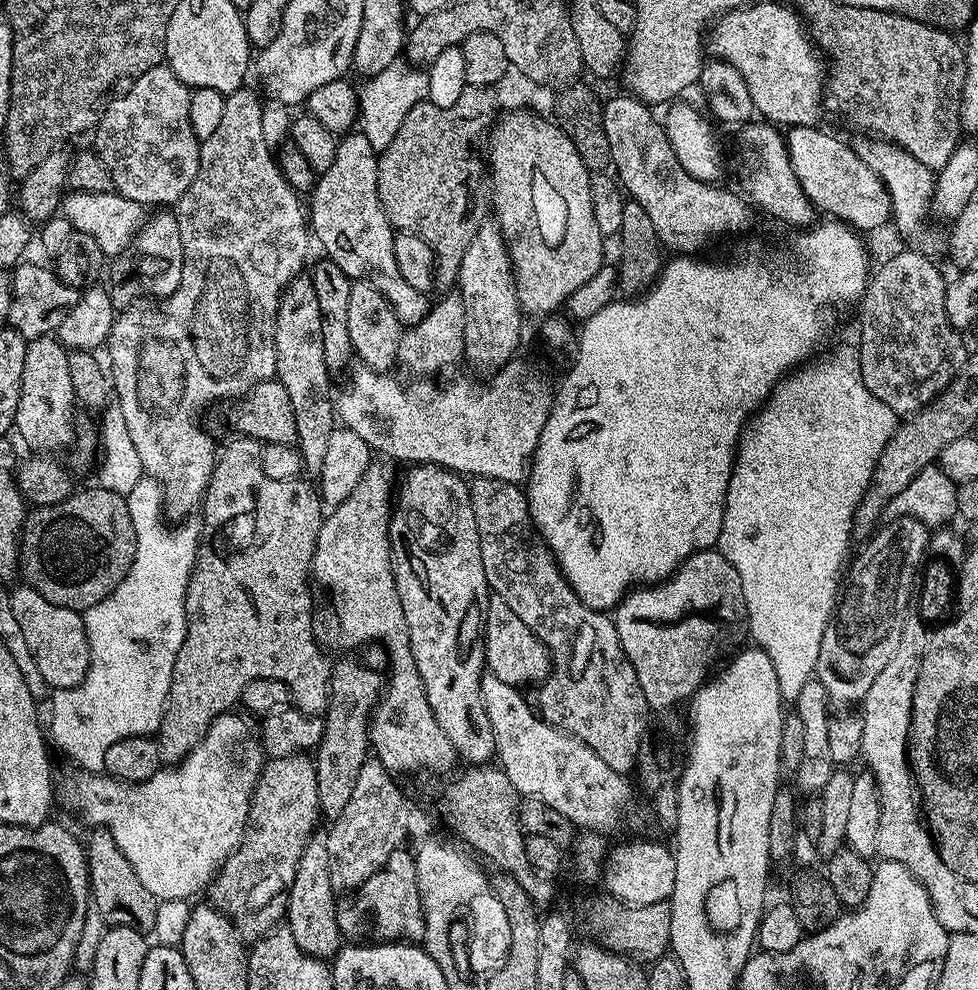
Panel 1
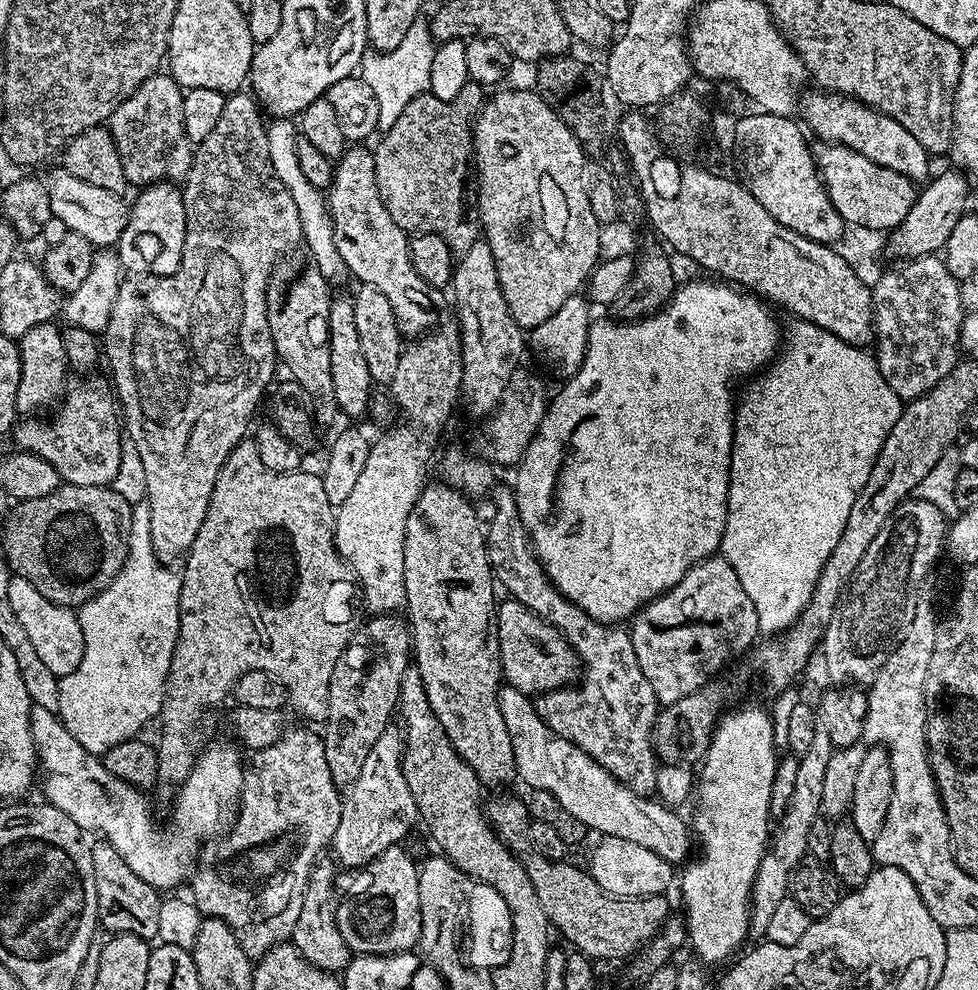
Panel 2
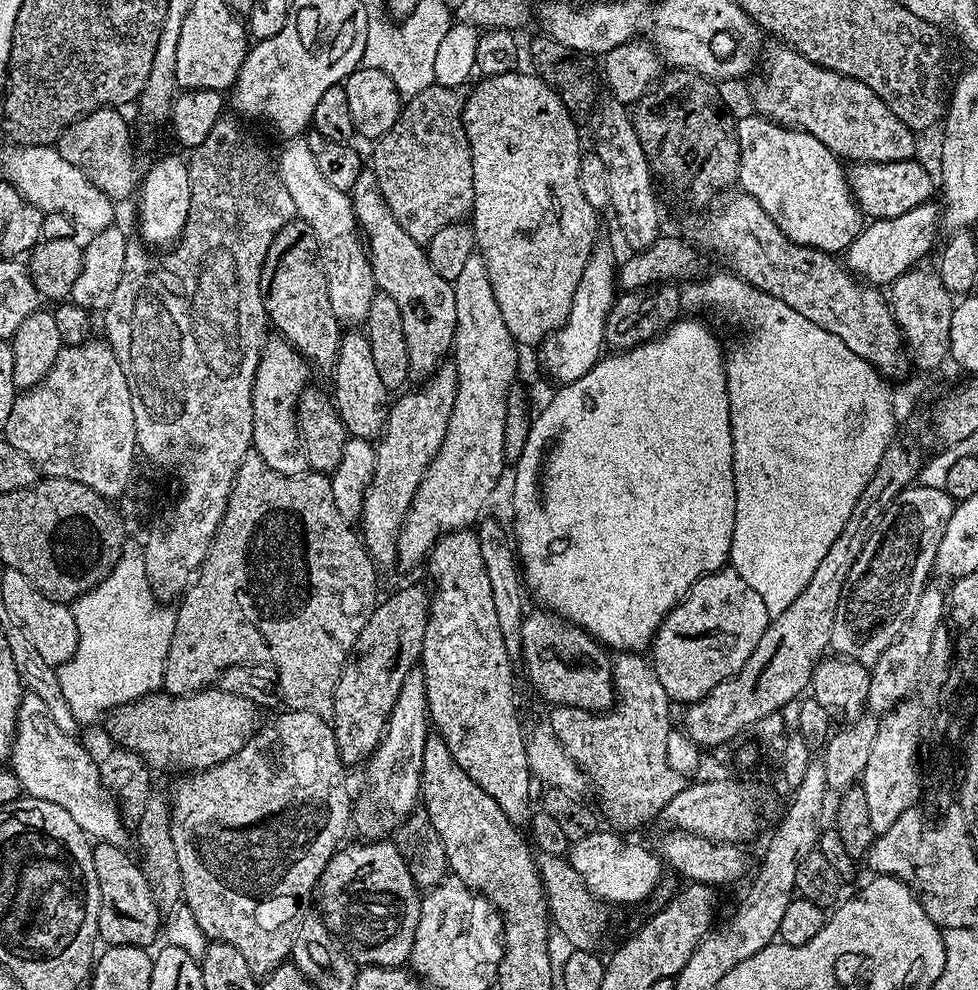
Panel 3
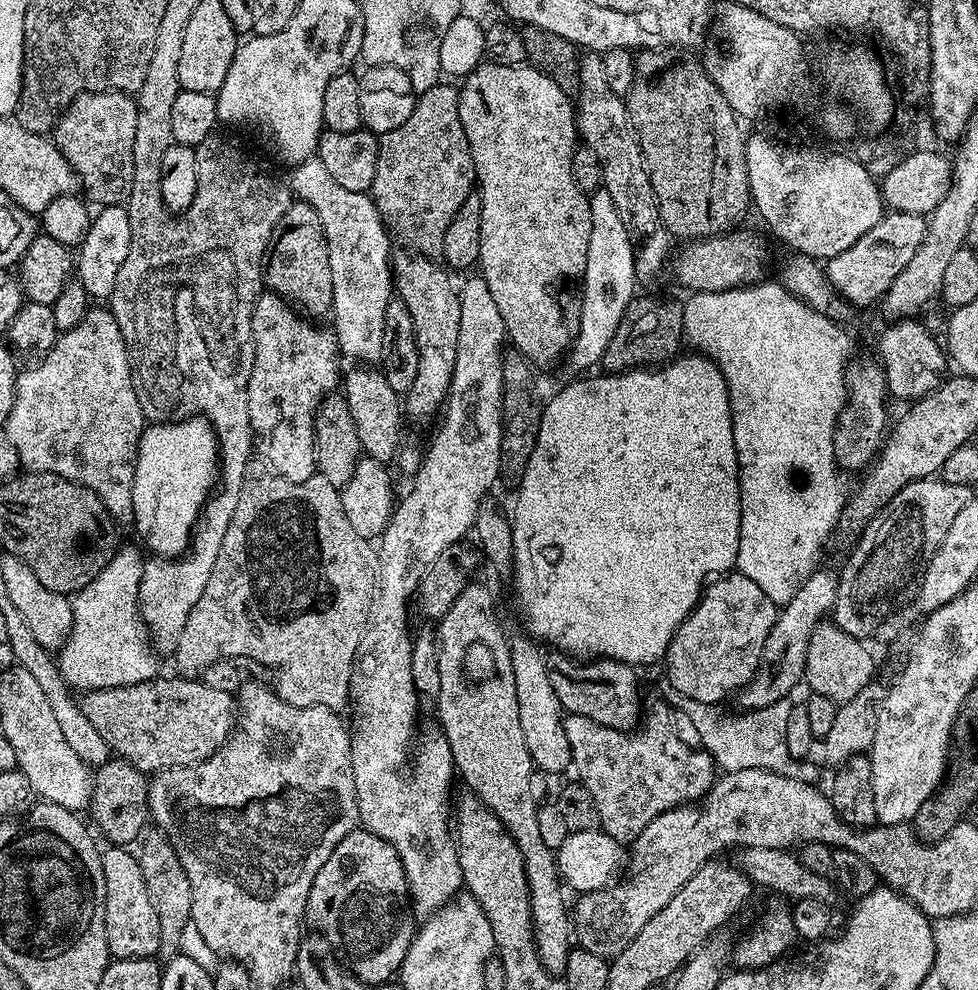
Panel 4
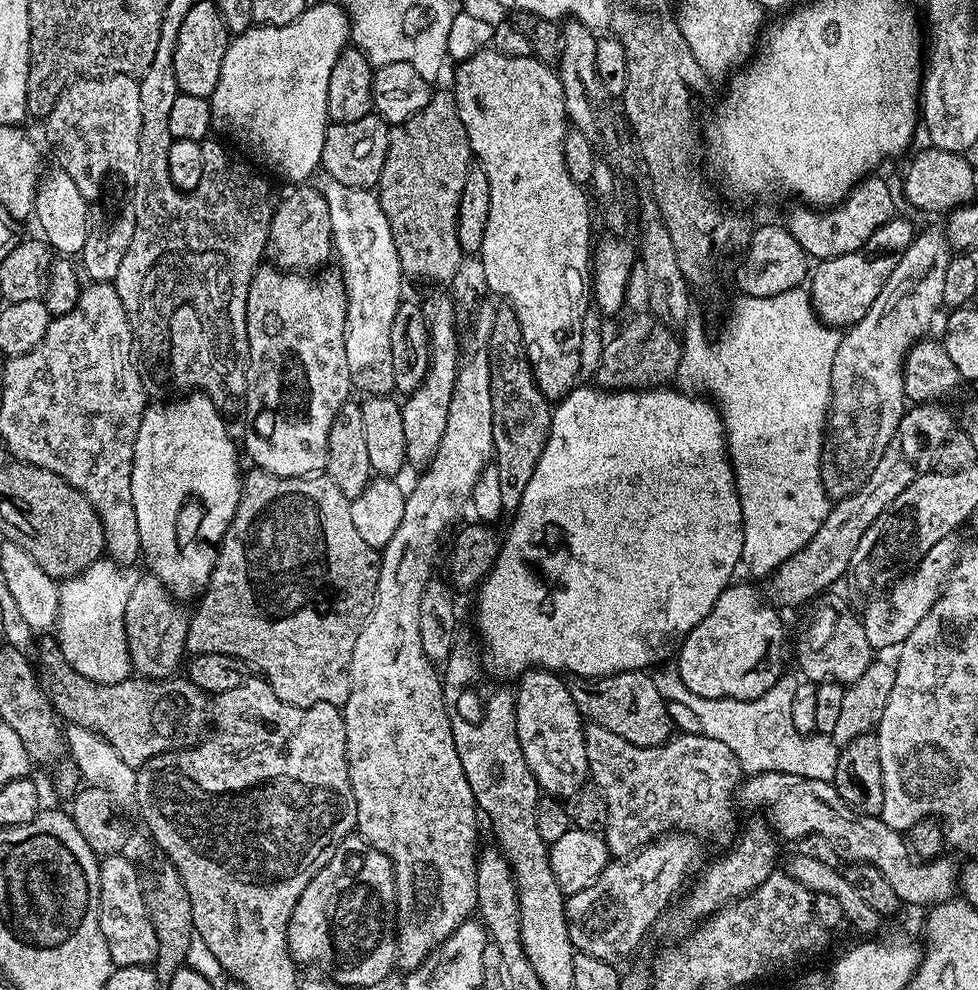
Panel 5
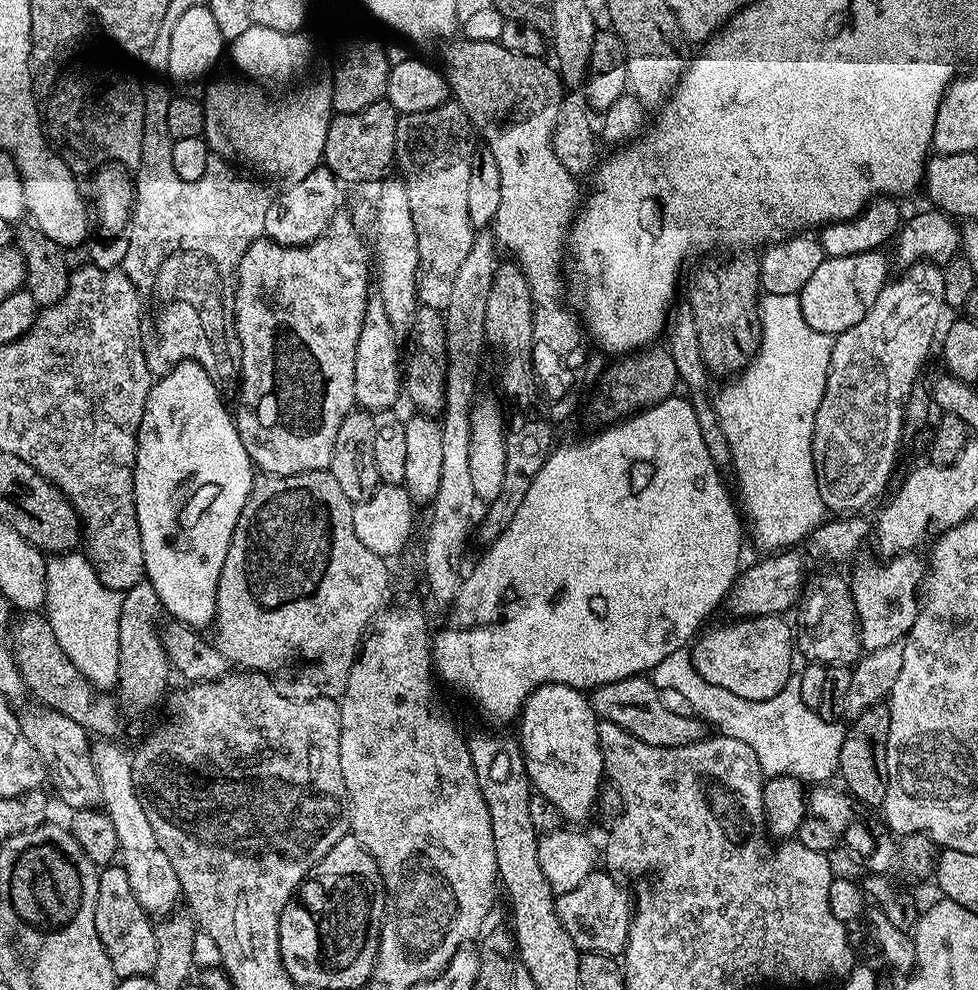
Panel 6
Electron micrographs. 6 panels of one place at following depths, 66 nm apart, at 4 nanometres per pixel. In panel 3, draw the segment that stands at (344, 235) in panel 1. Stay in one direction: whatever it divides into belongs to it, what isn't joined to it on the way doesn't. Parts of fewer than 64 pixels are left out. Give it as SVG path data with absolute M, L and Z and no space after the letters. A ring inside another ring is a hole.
M371 170L361 171L350 189L350 195L352 209L366 241L366 251L372 262L377 289L383 295L394 298L398 312L402 314L402 334L406 334L408 367L413 373L431 374L452 351L452 339L456 333L453 281L442 278L442 274L430 266L427 251L422 247L421 241L419 244L412 237L415 235L402 227L394 214L390 214Z

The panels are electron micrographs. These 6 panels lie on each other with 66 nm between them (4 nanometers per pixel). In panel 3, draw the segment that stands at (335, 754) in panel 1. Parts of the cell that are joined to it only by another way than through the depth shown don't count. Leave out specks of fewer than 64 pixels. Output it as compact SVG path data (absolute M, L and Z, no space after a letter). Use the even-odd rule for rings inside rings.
M412 584L409 588L400 588L393 596L388 596L377 603L370 614L366 626L362 626L362 634L358 634L358 642L350 653L348 664L342 670L338 686L334 690L334 706L330 723L332 733L338 742L338 754L345 766L363 765L371 757L388 727L388 719L394 710L394 702L402 690L402 682L406 682L406 674L417 667L422 638L426 632L428 621L428 605L430 603L429 589L419 588Z

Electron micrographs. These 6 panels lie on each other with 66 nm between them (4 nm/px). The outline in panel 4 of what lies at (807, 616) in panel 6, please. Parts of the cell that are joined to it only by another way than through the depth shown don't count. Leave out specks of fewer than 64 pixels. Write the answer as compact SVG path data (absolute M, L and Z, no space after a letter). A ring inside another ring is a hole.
M825 622L816 628L806 650L806 666L803 683L808 684L808 692L825 696L836 705L847 703L854 698L867 684L873 683L876 672L876 660L868 653L863 639L858 636L847 636L834 622Z

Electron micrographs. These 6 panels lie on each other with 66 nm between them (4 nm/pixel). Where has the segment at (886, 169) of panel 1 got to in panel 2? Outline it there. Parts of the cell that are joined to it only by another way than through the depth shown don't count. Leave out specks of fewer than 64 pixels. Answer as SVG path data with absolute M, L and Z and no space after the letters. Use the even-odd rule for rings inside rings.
M827 90L815 91L805 91L801 95L798 112L808 119L807 131L811 135L813 132L820 142L846 146L870 158L870 162L878 162L878 166L900 172L913 182L923 181L929 175L929 152L924 149L922 142L918 142L918 138L914 138L914 134L910 134L898 121L850 96L842 96Z

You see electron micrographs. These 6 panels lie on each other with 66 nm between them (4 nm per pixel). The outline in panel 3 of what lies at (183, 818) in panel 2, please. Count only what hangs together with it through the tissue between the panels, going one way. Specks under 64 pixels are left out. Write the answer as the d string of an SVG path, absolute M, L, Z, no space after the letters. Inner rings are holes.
M28 692L21 695L10 767L19 778L21 789L31 799L62 806L62 810L66 810L66 814L70 814L70 818L74 818L74 822L78 822L80 829L93 841L127 845L130 832L124 829L126 821L120 815L120 805L101 781L97 757L92 757L76 738L63 732L58 722L50 718L50 706L46 706L38 694Z

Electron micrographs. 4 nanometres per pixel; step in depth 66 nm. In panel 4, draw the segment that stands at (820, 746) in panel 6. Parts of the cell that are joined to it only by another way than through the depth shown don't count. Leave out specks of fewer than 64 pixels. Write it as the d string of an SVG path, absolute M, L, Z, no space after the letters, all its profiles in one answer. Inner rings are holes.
M667 678L661 679L658 686L659 696L671 709L689 715L693 725L701 735L701 747L711 754L717 767L725 773L748 770L766 769L785 774L788 777L802 781L813 781L814 770L808 762L797 762L792 759L785 744L785 722L787 720L788 704L785 700L771 704L770 707L749 709L740 712L738 716L722 719L719 709L708 707L702 702L687 698L674 688Z

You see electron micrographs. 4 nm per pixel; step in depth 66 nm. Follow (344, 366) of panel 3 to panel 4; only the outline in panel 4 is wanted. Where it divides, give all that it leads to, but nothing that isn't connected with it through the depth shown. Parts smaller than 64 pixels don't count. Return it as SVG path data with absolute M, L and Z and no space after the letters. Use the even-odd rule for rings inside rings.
M356 366L352 373L342 380L342 395L354 418L354 430L358 430L360 451L364 456L374 458L379 464L387 465L388 459L397 455L400 444L401 397L386 382L383 371L376 372L372 366ZM344 388L344 389L343 389ZM400 444L400 445L399 445ZM397 447L397 448L396 448Z

